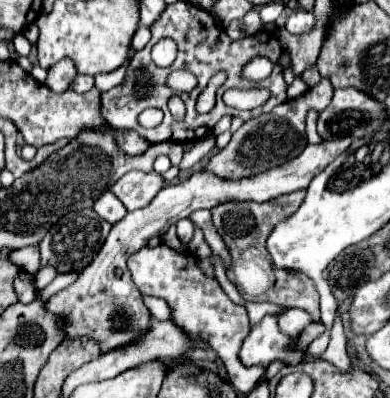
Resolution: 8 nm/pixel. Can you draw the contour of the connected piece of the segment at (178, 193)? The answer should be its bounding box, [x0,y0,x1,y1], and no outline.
[45,136,352,356]

